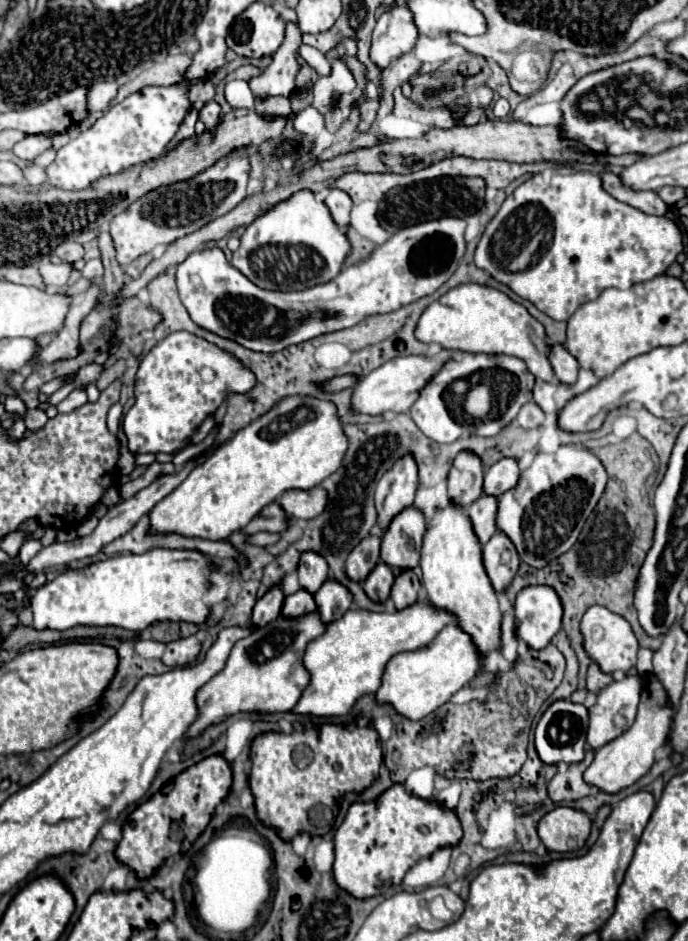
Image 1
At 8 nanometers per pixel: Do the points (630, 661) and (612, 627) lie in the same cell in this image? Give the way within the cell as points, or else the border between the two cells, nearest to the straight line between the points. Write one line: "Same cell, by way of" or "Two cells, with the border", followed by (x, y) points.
Same cell, by way of (618, 661)

